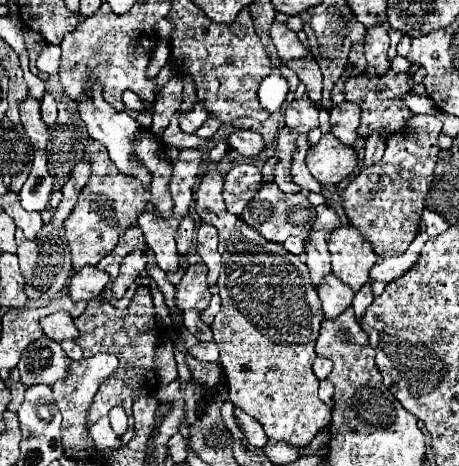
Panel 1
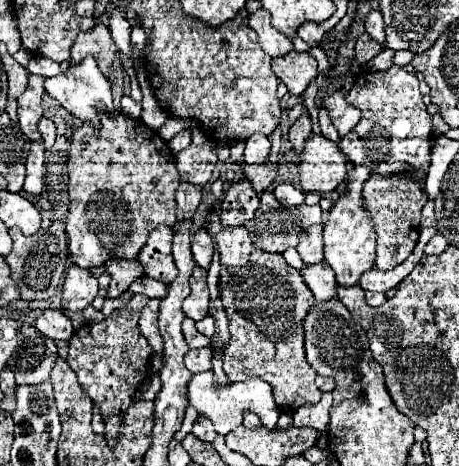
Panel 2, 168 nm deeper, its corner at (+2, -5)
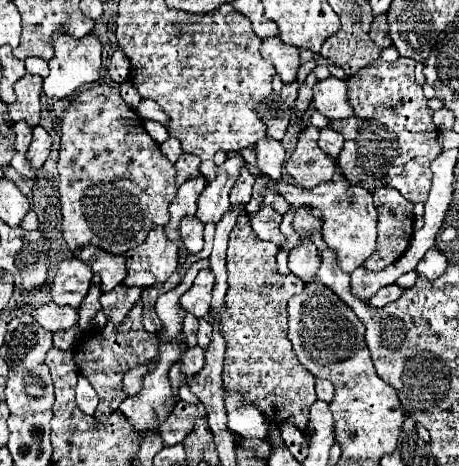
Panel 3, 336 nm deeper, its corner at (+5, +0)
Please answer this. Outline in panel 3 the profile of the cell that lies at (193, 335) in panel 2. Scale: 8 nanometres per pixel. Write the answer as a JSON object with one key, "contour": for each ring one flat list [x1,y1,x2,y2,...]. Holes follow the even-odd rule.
{"contour":[[185,314,185,320,183,320,183,336,185,336,185,344,187,346,195,346,197,344,197,318,193,314]]}

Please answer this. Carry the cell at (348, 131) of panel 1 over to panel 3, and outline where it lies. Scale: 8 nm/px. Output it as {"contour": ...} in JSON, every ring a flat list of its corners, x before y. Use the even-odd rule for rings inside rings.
{"contour":[[329,76,313,86,313,104,327,120,345,120,353,116,347,102,347,84,341,78]]}

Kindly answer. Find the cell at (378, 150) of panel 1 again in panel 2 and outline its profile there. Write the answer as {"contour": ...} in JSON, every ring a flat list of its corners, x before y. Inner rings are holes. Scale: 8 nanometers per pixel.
{"contour":[[354,167,354,173,344,189,344,193,334,201,328,221,324,223,324,259,336,273,338,285,356,285,358,277,374,267,376,259,376,231,370,213,364,209,362,187,368,181,370,171,366,167]]}

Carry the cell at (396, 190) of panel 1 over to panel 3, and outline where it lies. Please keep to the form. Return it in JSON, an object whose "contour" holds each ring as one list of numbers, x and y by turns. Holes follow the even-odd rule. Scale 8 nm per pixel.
{"contour":[[381,186,373,192,379,214,377,248,363,264,367,270,383,270,393,264,409,246,413,236,413,204,395,188]]}

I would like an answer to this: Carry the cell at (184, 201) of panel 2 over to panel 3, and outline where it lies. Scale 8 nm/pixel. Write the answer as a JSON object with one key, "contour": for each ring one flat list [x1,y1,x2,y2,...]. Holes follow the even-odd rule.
{"contour":[[181,154,179,160,175,162,175,170,177,170,177,186,181,186,183,182,199,176,199,158,195,154]]}

